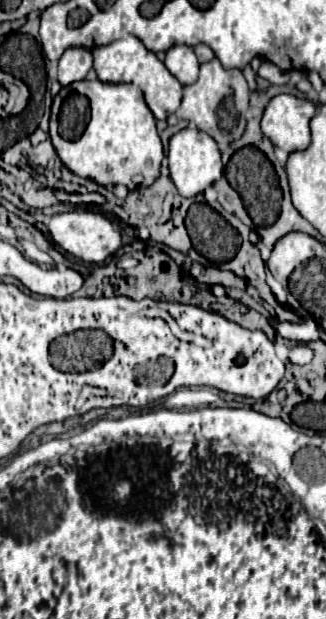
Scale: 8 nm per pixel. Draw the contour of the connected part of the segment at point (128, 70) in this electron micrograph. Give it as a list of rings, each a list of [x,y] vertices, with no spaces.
[[[123,36],[121,40],[115,40],[111,44],[93,48],[93,60],[95,60],[95,70],[101,82],[131,82],[137,84],[143,94],[145,102],[155,114],[155,118],[165,120],[169,114],[173,114],[179,104],[181,104],[181,90],[183,86],[171,72],[165,68],[165,64],[143,46],[143,42],[137,36]]]

